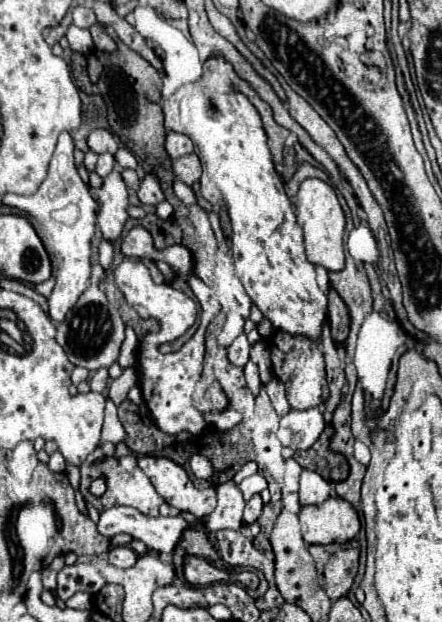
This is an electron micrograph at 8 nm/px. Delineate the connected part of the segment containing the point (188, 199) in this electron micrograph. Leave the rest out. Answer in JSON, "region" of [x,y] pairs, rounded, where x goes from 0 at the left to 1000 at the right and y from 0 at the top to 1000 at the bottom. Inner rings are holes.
{"region":[[[396,288],[391,307],[396,307],[396,314],[400,314],[419,330],[441,330],[441,326],[446,326],[446,317],[441,317],[437,304],[432,304],[423,294],[410,294],[405,288]]]}

